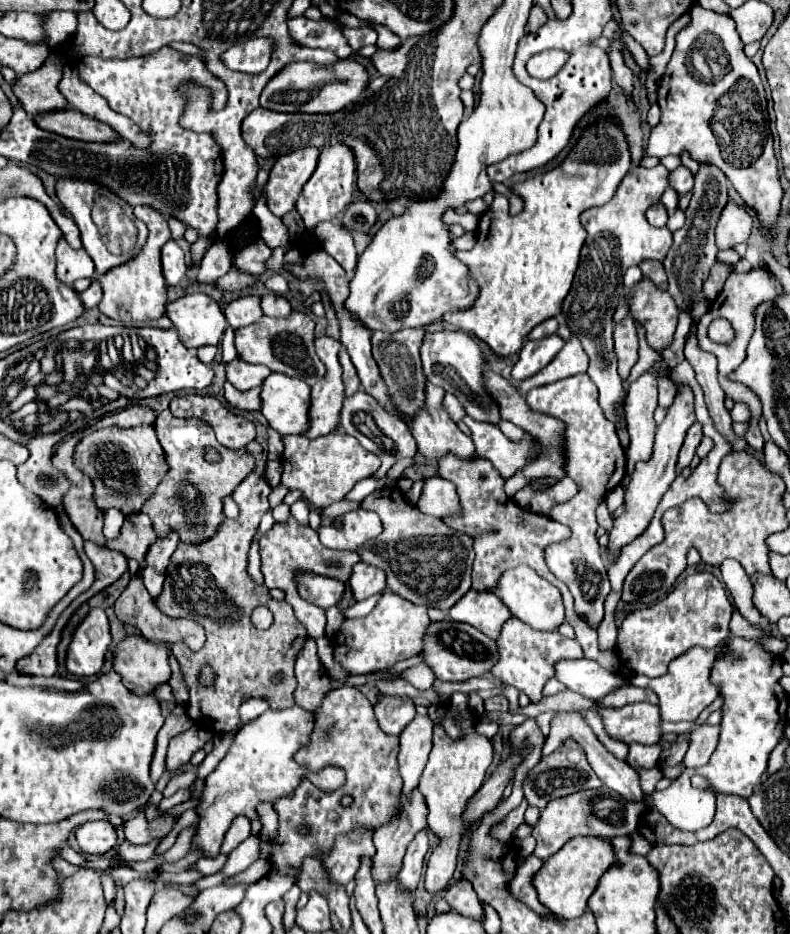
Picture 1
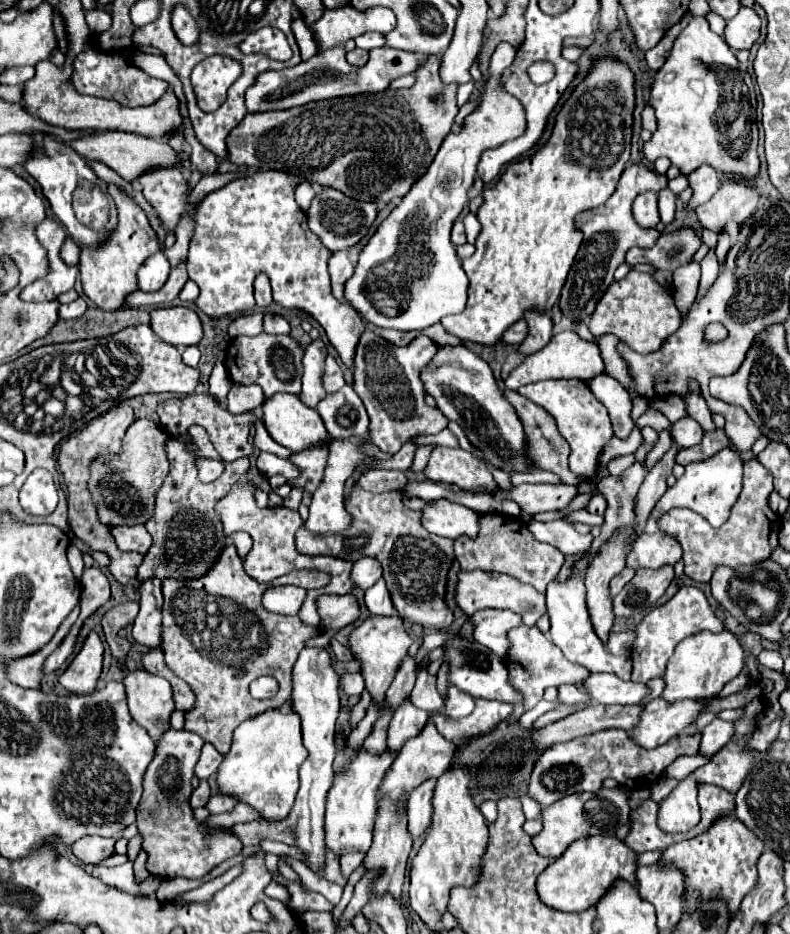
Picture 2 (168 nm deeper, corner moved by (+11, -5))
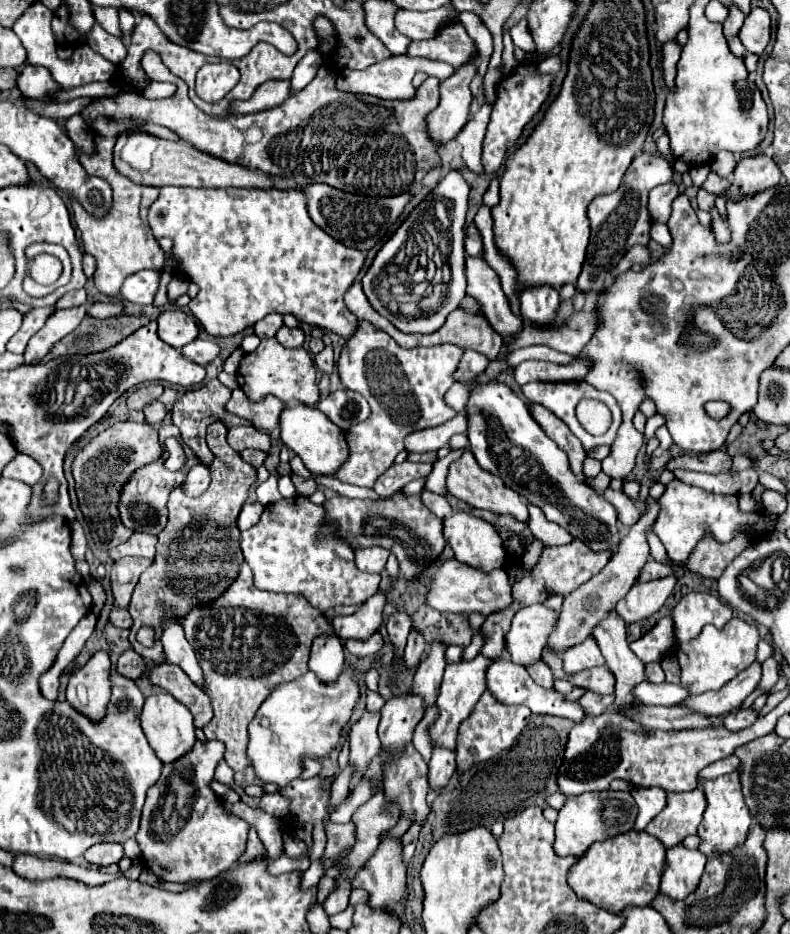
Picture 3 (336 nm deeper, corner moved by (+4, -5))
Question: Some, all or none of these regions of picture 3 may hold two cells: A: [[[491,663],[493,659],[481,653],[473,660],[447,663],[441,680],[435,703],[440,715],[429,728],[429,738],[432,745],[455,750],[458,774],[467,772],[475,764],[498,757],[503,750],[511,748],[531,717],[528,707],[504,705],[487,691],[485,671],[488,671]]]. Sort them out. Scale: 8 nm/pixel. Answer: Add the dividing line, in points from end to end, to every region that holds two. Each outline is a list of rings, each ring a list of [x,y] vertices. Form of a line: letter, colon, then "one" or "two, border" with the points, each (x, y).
A: two, border (486, 691), (479, 697), (479, 700), (468, 716), (458, 726), (455, 749)

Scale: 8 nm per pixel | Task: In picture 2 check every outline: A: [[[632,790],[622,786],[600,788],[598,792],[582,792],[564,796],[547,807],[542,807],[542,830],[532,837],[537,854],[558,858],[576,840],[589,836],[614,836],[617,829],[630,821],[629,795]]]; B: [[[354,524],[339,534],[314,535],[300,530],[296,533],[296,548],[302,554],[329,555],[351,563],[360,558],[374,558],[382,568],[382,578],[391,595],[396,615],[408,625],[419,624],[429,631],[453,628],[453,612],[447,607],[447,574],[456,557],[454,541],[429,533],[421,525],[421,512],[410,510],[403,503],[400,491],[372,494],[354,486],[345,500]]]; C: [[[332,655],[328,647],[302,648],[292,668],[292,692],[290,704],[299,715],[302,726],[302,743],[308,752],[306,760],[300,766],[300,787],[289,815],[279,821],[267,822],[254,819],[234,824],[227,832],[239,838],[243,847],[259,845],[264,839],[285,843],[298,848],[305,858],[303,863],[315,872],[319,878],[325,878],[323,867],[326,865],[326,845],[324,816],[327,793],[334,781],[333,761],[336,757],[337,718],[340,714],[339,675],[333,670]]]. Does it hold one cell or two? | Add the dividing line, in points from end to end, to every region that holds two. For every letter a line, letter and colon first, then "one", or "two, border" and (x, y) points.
A: one
B: one
C: one

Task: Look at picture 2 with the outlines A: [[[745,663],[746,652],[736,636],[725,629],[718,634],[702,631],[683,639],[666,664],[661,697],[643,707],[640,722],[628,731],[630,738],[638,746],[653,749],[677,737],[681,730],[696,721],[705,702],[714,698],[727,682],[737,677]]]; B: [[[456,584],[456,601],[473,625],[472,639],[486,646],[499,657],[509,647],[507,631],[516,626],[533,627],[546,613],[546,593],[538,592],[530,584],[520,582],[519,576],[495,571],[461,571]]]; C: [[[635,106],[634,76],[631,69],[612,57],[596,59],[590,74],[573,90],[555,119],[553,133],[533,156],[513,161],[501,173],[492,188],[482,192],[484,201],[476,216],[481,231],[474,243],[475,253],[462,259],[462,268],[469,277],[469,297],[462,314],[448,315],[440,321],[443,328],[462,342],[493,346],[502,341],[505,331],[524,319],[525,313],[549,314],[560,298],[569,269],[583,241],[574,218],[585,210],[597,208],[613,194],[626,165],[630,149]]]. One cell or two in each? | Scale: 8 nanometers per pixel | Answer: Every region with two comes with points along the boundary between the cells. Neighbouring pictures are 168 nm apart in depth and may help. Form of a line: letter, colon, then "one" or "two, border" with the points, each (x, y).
A: two, border (661, 697), (670, 702), (681, 698), (693, 699), (695, 701), (702, 700), (704, 702)
B: two, border (468, 616), (483, 608), (510, 609), (520, 616), (522, 622)
C: one

